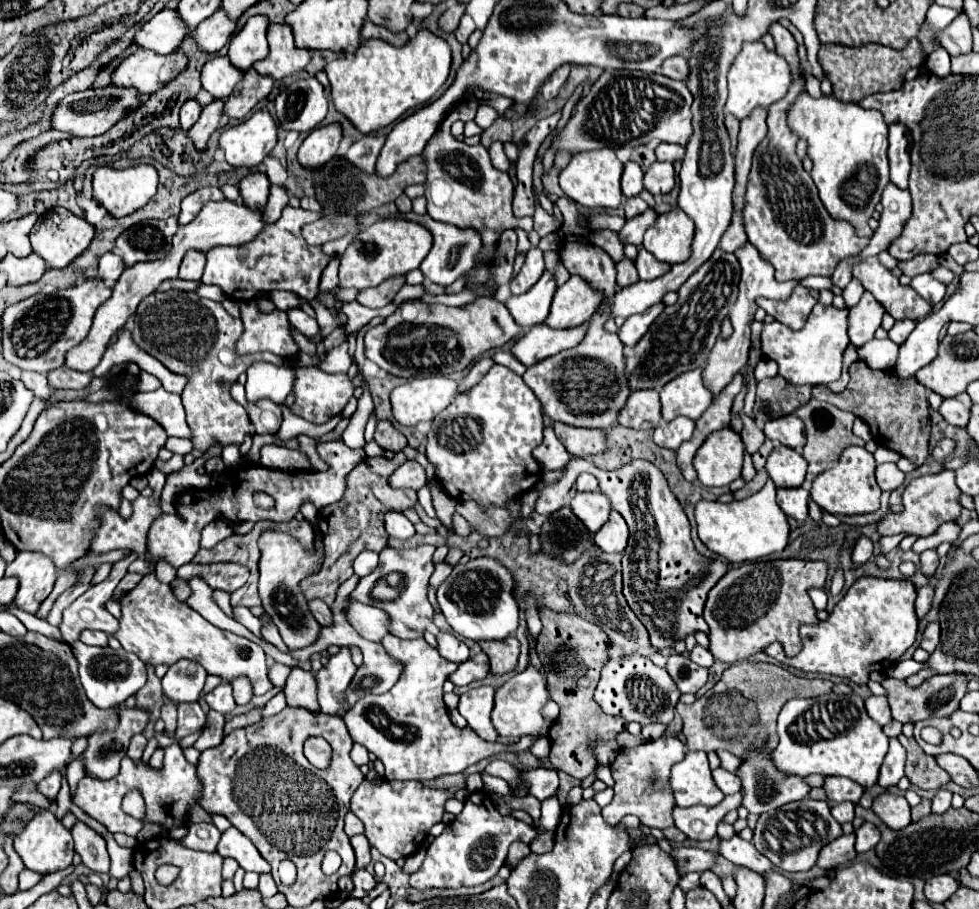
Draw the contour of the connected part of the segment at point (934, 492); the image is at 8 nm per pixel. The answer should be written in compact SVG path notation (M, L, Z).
M943 471L937 475L927 475L927 477L917 477L913 479L905 491L903 491L903 511L901 513L887 513L879 523L877 523L877 533L879 535L931 535L941 523L955 521L961 515L961 503L959 503L961 489L955 483L955 471Z

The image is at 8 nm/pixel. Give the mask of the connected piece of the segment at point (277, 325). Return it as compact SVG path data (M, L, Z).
M253 299L241 301L239 311L243 321L243 335L235 347L239 355L273 351L275 355L291 361L299 353L299 345L293 339L295 329L285 319L285 311L275 309L271 313L263 313Z

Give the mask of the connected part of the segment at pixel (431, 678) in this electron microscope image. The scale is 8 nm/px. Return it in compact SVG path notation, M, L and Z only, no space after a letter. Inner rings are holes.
M385 635L381 645L403 665L401 677L389 693L379 697L369 695L365 703L361 701L357 705L357 729L349 729L349 735L383 761L387 781L427 781L439 775L459 773L489 755L501 751L526 751L535 742L535 738L523 736L518 745L510 747L503 743L487 743L469 727L455 727L443 703L443 683L457 669L457 663L443 659L423 637L399 639L395 635Z

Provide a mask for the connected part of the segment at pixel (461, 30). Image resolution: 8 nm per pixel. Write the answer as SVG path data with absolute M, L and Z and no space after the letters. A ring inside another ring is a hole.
M463 15L461 17L461 23L459 23L459 27L455 29L455 37L457 37L457 41L459 43L465 43L467 41L467 37L471 35L475 31L475 21L471 19L471 15Z

